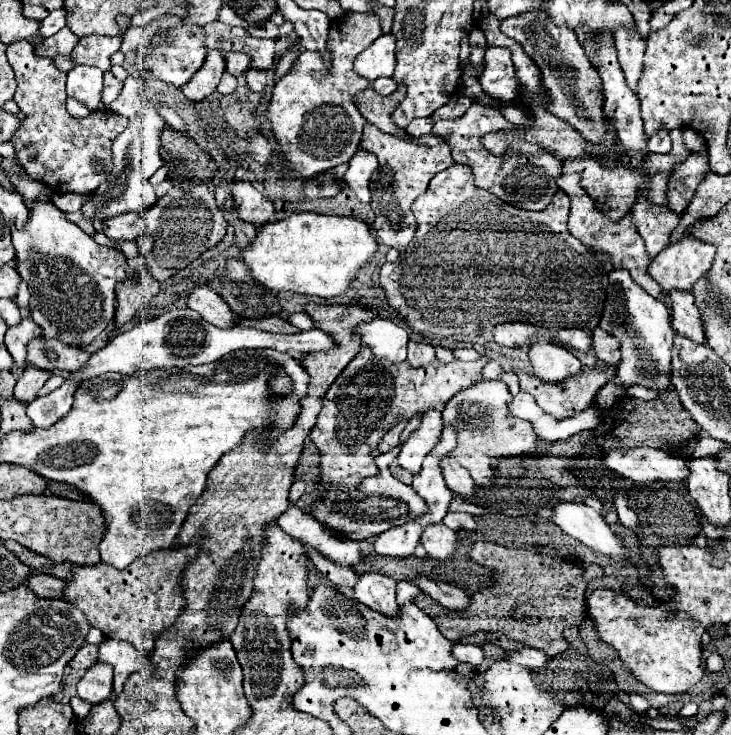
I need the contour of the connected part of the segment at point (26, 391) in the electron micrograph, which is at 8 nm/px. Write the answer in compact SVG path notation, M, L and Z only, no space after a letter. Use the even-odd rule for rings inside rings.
M27 366L25 372L23 372L23 376L17 380L13 398L19 400L19 402L29 404L31 400L37 398L37 392L43 388L43 384L49 380L49 376L51 376L49 370L41 370L41 368Z

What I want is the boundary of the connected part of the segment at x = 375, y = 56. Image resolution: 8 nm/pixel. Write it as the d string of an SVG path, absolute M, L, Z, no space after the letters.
M393 32L381 34L371 46L367 46L355 58L355 72L365 76L367 80L375 80L379 76L391 76L395 70L395 36Z

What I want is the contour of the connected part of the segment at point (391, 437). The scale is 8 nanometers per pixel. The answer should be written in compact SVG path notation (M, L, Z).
M399 420L397 422L397 426L395 428L391 428L389 432L385 432L385 436L381 438L381 442L379 442L379 450L381 452L389 452L389 450L393 450L397 444L399 444L399 434L403 432L403 428L407 426L407 420Z

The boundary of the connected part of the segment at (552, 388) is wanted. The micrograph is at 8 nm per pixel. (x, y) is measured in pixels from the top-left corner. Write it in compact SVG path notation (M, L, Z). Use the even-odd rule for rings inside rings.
M607 364L601 366L595 366L595 368L589 368L589 370L583 370L579 376L575 376L575 380L563 380L563 384L543 384L543 380L531 376L531 374L525 374L523 370L517 372L519 376L519 384L521 384L521 390L525 390L527 394L531 394L537 402L537 406L547 412L549 416L557 418L557 420L563 420L563 418L569 418L577 412L583 412L585 408L589 408L589 404L593 402L595 394L599 392L599 388L603 388L603 384L607 380L613 378L613 368L609 368Z

